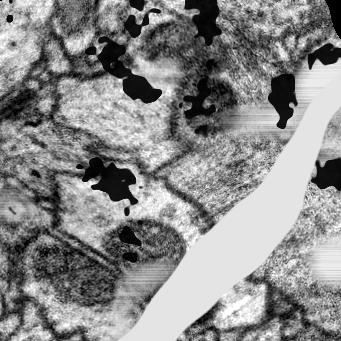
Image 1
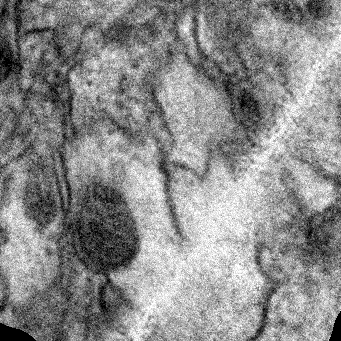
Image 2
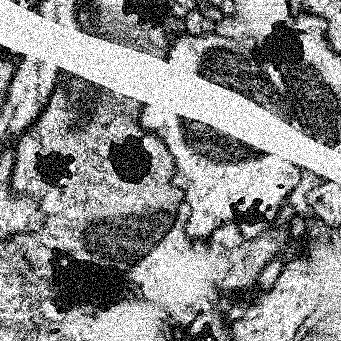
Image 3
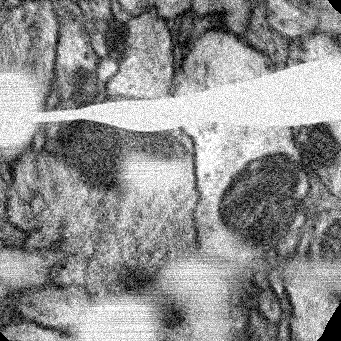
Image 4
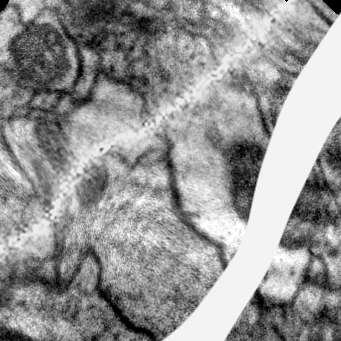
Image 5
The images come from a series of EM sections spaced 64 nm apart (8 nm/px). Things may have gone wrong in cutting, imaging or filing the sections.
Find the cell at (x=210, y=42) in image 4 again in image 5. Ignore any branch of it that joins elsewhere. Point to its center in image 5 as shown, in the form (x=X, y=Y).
(x=240, y=194)

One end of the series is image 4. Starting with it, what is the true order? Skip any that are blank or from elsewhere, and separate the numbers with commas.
4, 3, 1, 2, 5

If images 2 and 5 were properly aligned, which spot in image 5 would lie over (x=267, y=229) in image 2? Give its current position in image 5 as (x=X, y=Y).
(x=82, y=241)

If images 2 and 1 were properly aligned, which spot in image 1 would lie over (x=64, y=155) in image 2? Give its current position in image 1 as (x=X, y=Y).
(x=75, y=234)

